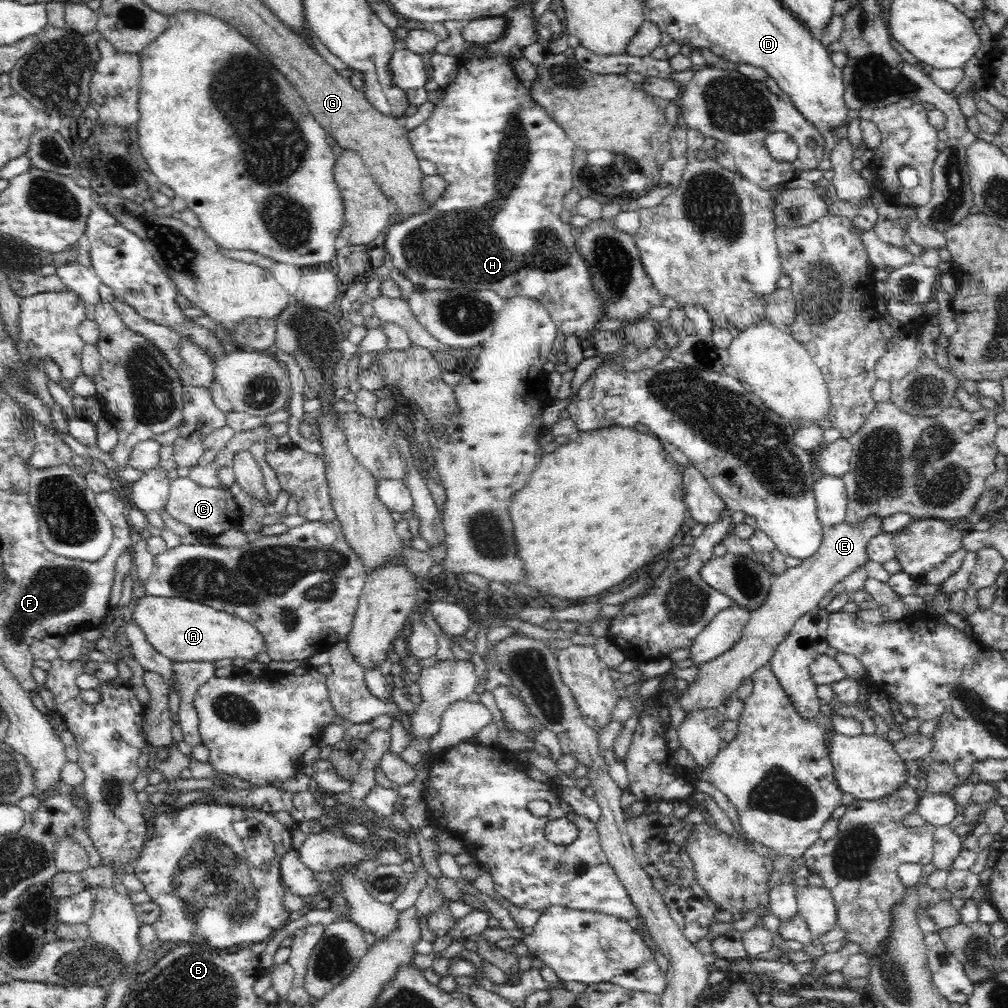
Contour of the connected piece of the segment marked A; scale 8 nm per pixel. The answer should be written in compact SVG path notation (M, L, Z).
M146 594L134 601L126 614L144 632L150 647L172 662L214 662L222 658L256 661L258 654L266 650L264 637L252 624L186 598Z

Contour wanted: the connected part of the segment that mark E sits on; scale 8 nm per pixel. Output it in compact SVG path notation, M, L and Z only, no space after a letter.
M870 516L862 522L862 526L851 526L848 522L832 526L830 530L825 530L823 542L816 554L795 568L787 568L782 574L771 578L768 596L760 607L751 612L738 643L714 660L698 666L700 674L696 682L690 682L689 689L676 698L676 703L682 710L686 712L724 707L725 700L736 691L745 678L770 662L774 650L797 624L796 620L812 608L818 607L818 602L834 588L834 585L845 580L869 561L866 547L871 539L883 533L883 530L880 530L882 522L883 519L878 516Z

